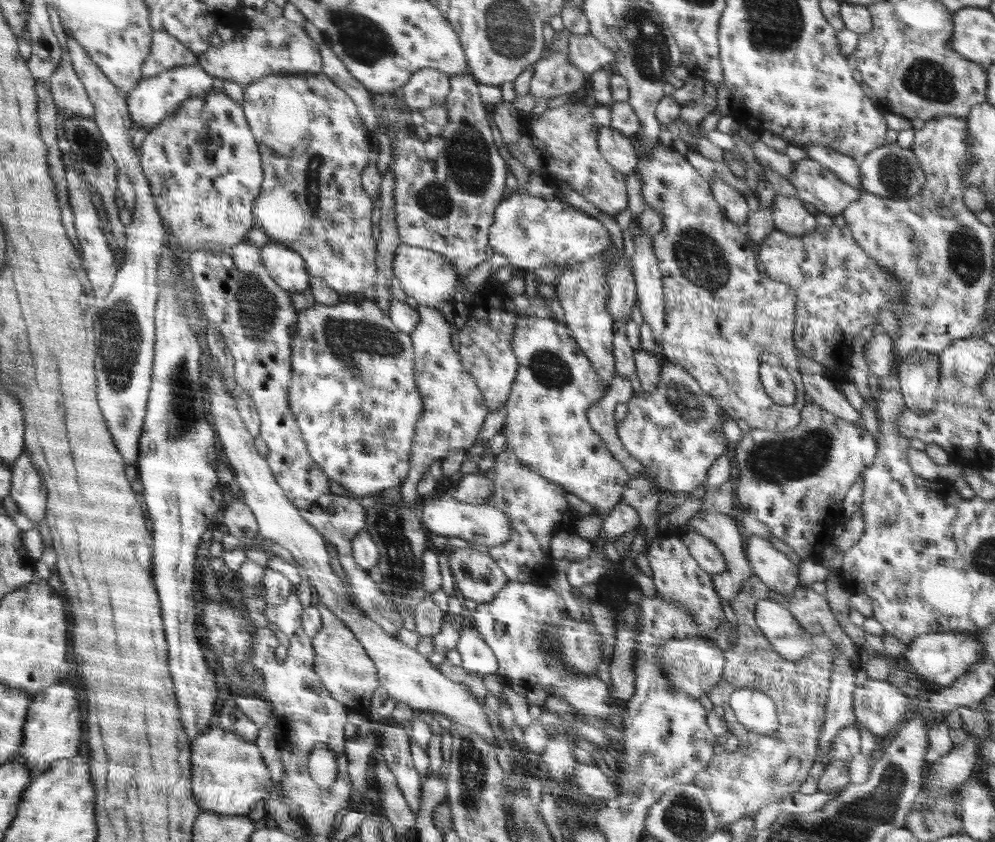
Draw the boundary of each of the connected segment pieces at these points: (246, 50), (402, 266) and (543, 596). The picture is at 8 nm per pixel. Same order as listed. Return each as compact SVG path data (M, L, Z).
M257 14L250 28L235 32L230 42L210 46L208 52L197 55L197 64L204 67L213 78L232 81L242 88L248 88L259 78L274 75L300 75L322 73L324 62L320 46L306 33L301 25L290 21L284 15L268 18Z
M401 243L394 253L392 269L394 277L402 285L402 290L410 298L414 298L418 305L429 307L437 305L449 307L452 298L454 298L455 289L460 282L465 281L465 279L458 277L456 266L449 264L449 260L441 254L422 247L408 246L404 243Z
M508 581L494 597L487 603L477 603L474 614L471 616L474 619L474 629L484 638L486 644L492 649L492 653L496 656L498 664L498 674L501 674L510 686L516 684L528 690L536 684L544 687L544 691L549 695L558 696L564 703L568 703L573 708L581 711L581 714L600 716L617 722L623 717L626 703L616 703L610 697L610 690L607 685L599 678L590 678L584 673L573 673L570 669L564 668L556 658L552 658L548 652L544 654L542 650L542 629L550 627L550 625L558 625L564 620L566 615L566 603L554 591L553 587L546 583L529 583L529 582L512 582Z

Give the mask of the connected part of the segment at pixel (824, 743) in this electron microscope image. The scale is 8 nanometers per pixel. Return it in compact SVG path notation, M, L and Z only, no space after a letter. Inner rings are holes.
M842 656L834 658L835 669L833 682L829 688L829 696L825 708L825 721L820 733L817 757L822 762L822 774L828 768L828 754L834 737L845 726L856 723L853 711L855 670L850 668L850 662Z

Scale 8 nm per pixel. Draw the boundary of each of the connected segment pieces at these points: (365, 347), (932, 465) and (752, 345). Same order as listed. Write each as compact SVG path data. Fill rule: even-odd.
M367 298L358 303L341 301L333 305L316 303L313 307L301 311L302 330L298 330L298 338L294 338L294 390L290 390L290 394L294 394L294 414L298 414L298 422L302 422L302 430L306 430L306 442L310 442L310 454L314 454L314 458L318 458L317 465L322 467L334 482L344 486L353 497L372 496L384 491L385 488L402 486L409 473L415 425L422 416L421 391L417 389L413 375L415 358L410 335L400 332L390 317L384 314L374 301Z
M910 447L907 452L911 469L925 479L949 479L956 481L961 476L962 465L950 462L948 465L936 464L924 451Z
M634 135L629 139L639 157L634 172L642 179L641 193L644 203L648 209L656 211L664 218L662 230L652 236L651 242L664 288L664 359L683 366L696 379L700 388L710 394L721 410L728 414L728 418L745 420L752 429L778 432L792 430L800 424L802 409L807 404L793 341L796 297L792 287L758 272L756 254L750 248L747 238L747 225L736 226L726 219L722 208L713 198L709 184L698 175L686 157L679 154L673 146L666 148L659 142L654 152L642 160L638 137ZM764 352L772 352L783 358L784 368L789 372L796 387L794 405L778 405L764 391L758 373L762 364L760 356Z

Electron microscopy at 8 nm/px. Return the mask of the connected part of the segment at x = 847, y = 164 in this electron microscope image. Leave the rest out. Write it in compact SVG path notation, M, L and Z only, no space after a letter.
M808 144L808 146L804 146L803 150L811 160L828 168L839 180L846 182L846 185L856 187L860 191L863 190L862 184L860 184L859 162L854 158L844 156L822 144Z

